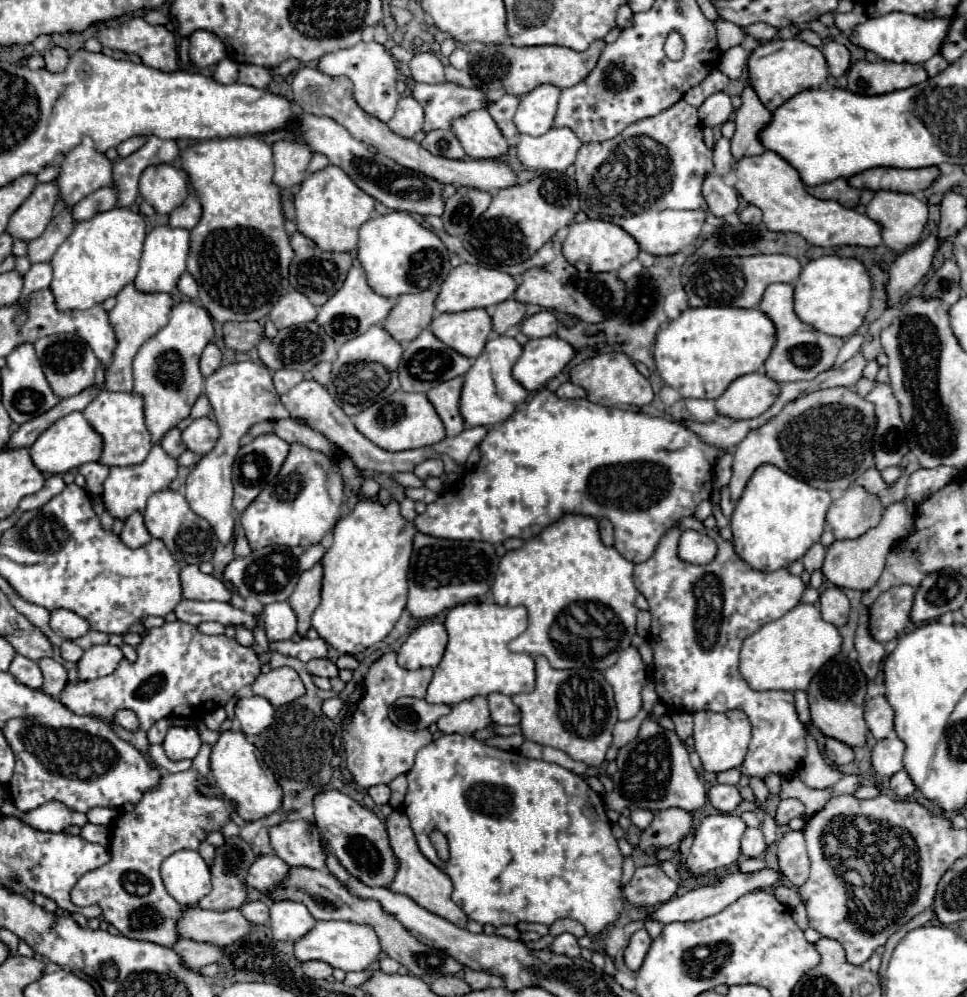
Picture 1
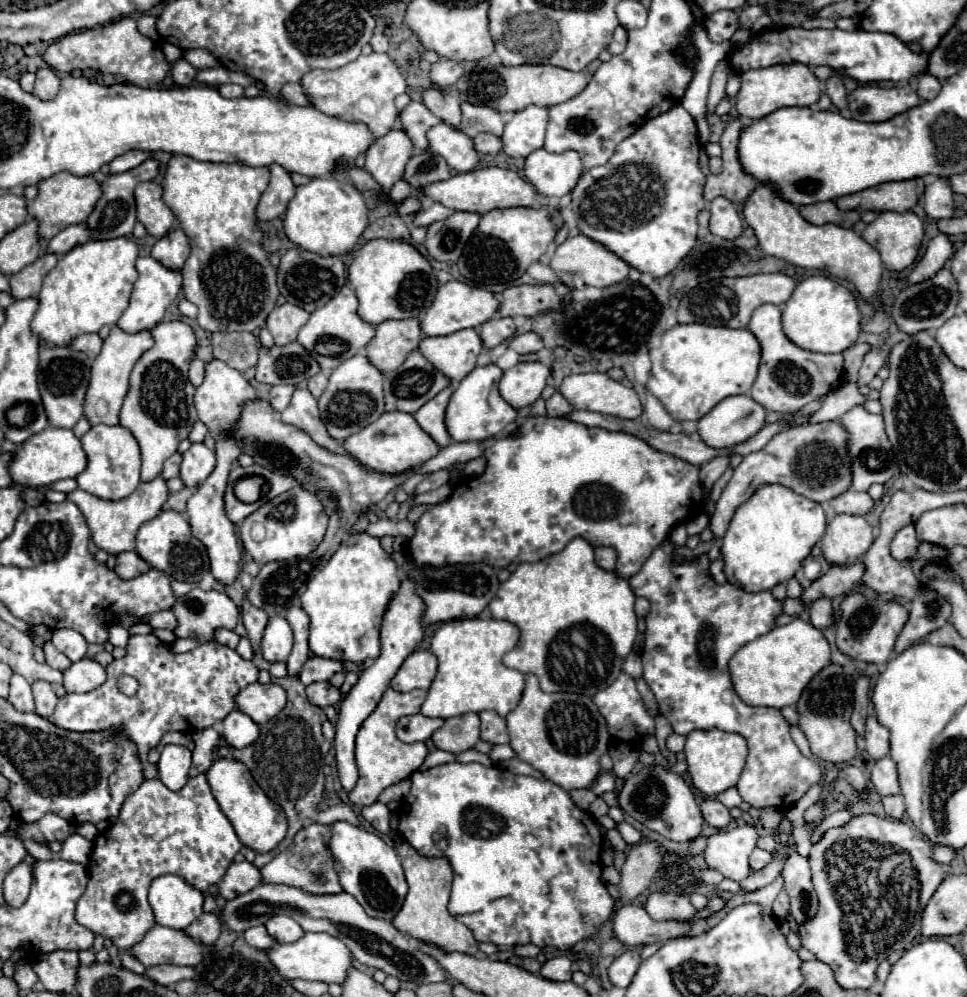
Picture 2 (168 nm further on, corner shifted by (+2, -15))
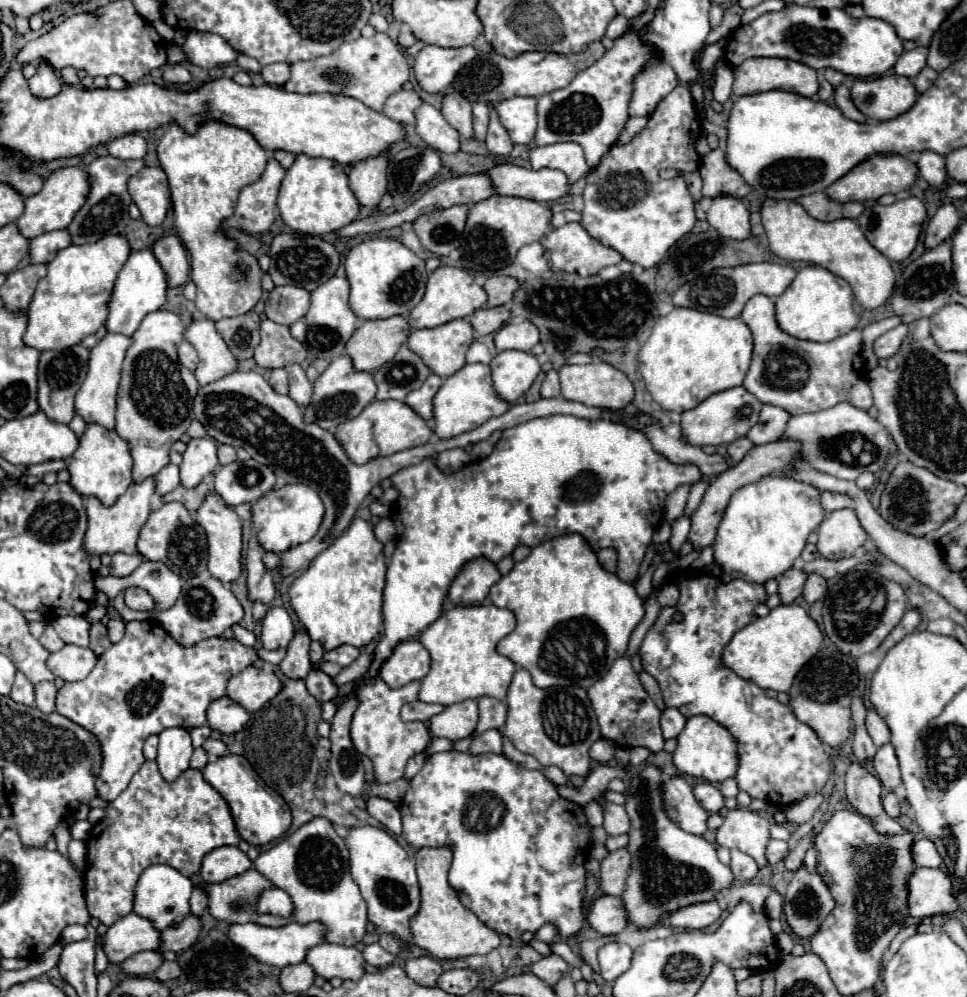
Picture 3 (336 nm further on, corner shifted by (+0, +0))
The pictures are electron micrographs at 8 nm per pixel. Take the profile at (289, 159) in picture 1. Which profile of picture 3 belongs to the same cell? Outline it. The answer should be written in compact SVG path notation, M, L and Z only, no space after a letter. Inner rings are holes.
M269 159L259 181L241 189L239 199L235 203L235 211L229 219L223 219L221 229L237 229L249 235L261 235L269 231L273 221L277 219L277 189L285 177L285 169L277 165L277 161Z

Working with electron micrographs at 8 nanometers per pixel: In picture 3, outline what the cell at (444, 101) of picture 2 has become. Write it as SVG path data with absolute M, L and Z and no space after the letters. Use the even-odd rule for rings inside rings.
M445 95L441 113L447 119L447 123L459 131L463 139L473 139L473 121L471 121L469 101L457 95Z

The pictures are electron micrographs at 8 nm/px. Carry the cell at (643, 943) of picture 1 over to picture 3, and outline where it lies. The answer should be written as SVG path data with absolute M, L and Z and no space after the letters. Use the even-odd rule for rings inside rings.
M607 943L599 949L597 959L601 967L601 977L605 981L615 981L621 973L625 973L631 965L633 949L625 943Z

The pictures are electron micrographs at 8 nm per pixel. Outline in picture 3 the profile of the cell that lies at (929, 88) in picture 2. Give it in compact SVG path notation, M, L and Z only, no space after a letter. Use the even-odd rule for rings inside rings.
M925 67L915 79L913 79L913 85L915 85L915 89L917 89L917 93L925 93L931 85L933 85L933 81L937 79L937 73L933 71L933 69L929 69L929 67Z

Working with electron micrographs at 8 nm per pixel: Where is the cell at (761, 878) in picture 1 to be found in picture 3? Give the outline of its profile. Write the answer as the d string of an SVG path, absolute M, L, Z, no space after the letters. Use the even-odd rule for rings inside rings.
M597 897L587 911L587 923L601 935L613 935L625 929L625 909L621 909L619 897Z

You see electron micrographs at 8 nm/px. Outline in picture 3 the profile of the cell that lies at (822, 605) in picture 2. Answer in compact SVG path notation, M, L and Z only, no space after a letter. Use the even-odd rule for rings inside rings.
M809 573L807 575L807 581L803 585L803 599L811 605L817 599L821 599L825 595L825 591L827 591L825 579L821 575L817 575L817 573Z

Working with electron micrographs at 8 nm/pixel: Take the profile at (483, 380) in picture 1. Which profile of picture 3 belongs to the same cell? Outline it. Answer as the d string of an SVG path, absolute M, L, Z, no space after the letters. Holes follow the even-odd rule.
M473 363L473 365L463 365L453 377L447 377L433 397L433 433L439 439L453 439L461 433L477 429L477 425L483 425L487 419L497 417L505 413L509 405L497 397L493 383L491 383L491 373L489 365L483 363Z

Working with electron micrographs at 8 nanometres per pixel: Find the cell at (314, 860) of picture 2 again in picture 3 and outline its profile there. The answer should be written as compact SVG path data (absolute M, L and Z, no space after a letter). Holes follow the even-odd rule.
M317 817L305 823L293 835L285 837L275 847L261 853L253 867L275 887L289 893L293 901L295 923L323 923L323 939L327 943L357 945L363 939L367 925L365 899L361 897L357 885L351 879L349 849L345 845L345 839L337 835L331 821Z

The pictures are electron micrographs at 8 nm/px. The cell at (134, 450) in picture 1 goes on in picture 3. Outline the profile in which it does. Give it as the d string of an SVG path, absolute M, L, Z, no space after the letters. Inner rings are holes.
M89 425L79 441L77 451L65 459L67 469L71 473L69 485L81 495L81 497L97 497L103 505L113 505L133 483L131 469L133 459L129 457L129 445L117 437L117 431L101 429L101 425Z

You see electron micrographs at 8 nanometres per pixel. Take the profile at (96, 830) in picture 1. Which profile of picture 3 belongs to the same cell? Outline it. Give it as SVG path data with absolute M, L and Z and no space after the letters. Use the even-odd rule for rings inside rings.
M77 821L77 823L71 827L71 837L85 841L87 835L89 835L89 829L91 829L91 823L89 823L89 821Z

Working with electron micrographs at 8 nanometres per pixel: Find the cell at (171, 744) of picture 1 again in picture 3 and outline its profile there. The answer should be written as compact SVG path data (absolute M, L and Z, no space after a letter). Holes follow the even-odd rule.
M175 727L175 729L165 729L159 735L157 765L165 781L175 781L189 767L191 755L193 755L193 745L189 731Z

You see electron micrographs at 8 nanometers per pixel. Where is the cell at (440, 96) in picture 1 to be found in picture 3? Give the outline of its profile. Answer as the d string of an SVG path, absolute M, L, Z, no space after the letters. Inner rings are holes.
M397 91L393 93L385 105L383 105L383 113L387 117L391 117L393 121L399 121L399 123L405 123L405 125L413 125L413 111L417 109L417 105L421 105L423 101L419 99L419 95L415 91Z

